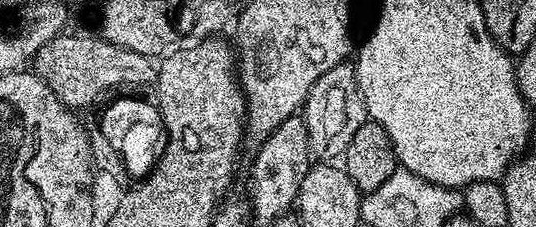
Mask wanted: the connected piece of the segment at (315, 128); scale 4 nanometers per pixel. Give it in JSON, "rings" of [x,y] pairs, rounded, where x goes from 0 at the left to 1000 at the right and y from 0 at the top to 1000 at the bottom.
{"rings":[[[653,269],[614,300],[614,317],[606,317],[606,335],[584,370],[562,515],[573,542],[582,683],[595,705],[638,700],[666,564],[687,533],[685,480],[670,414],[670,374],[662,361],[662,295]]]}

